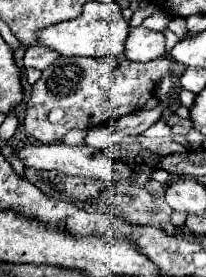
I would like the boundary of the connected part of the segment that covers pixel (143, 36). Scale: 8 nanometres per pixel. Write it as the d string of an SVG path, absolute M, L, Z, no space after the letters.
M144 26L130 28L124 54L134 62L150 62L154 58L160 58L164 56L164 34L152 32Z

